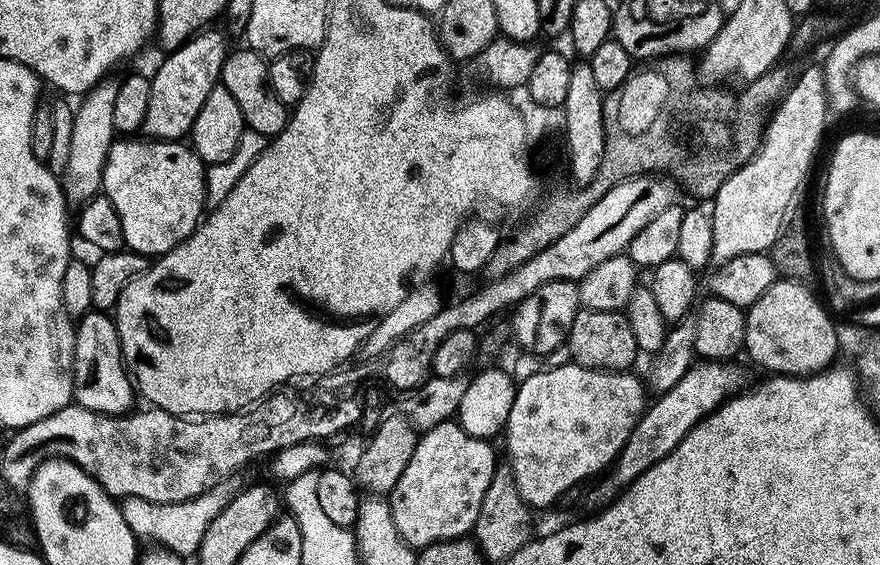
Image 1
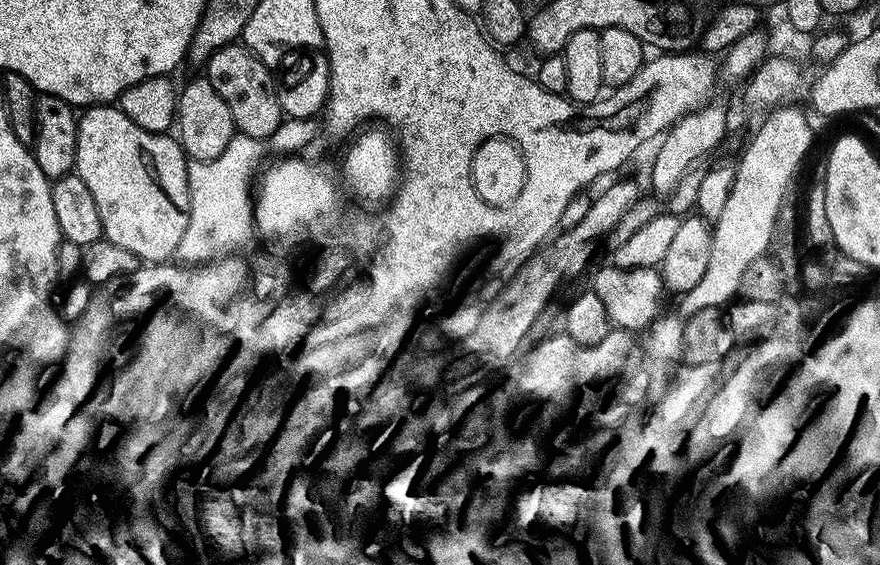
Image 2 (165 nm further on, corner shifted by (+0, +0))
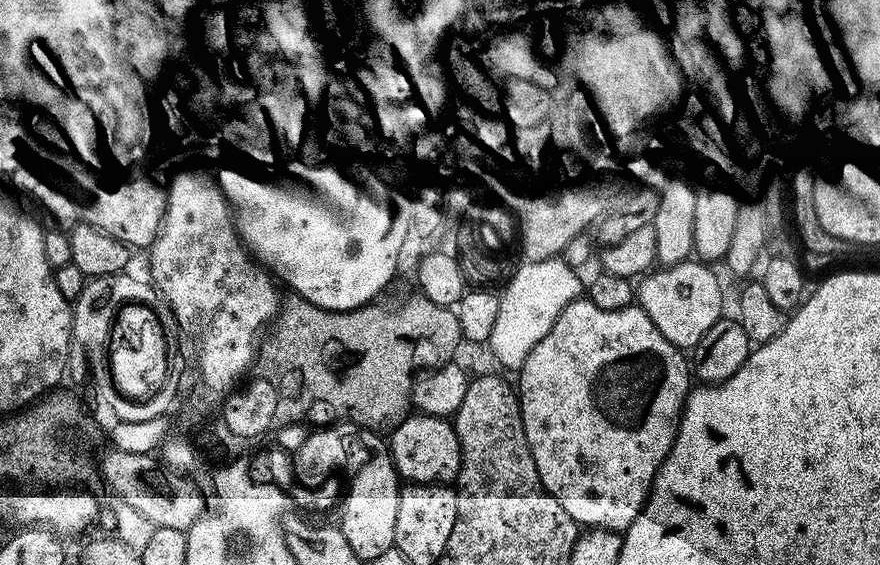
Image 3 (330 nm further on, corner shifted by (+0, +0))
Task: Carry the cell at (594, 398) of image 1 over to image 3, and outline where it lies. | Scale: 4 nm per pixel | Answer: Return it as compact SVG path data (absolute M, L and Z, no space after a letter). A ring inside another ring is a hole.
M579 298L562 310L550 332L530 350L529 356L518 371L518 377L520 378L516 381L516 389L520 398L520 417L523 420L523 429L526 430L528 449L536 463L542 486L555 500L560 501L562 510L566 510L566 514L570 514L570 518L574 518L577 525L587 526L589 529L603 528L606 532L622 534L632 525L634 518L638 518L638 514L643 512L644 503L652 493L654 478L676 441L676 425L680 422L685 398L692 388L690 364L685 353L675 348L666 338L662 338L662 330L658 330L658 326L650 322L650 318L639 306L622 310L598 310L594 302Z

